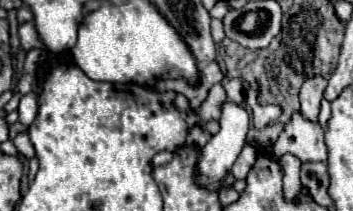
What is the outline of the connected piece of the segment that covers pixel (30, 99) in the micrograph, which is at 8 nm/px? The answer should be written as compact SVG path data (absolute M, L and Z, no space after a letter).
M30 91L26 93L22 99L20 99L20 105L18 105L18 117L20 117L20 123L28 129L32 125L32 121L36 119L36 111L38 111L38 97Z

